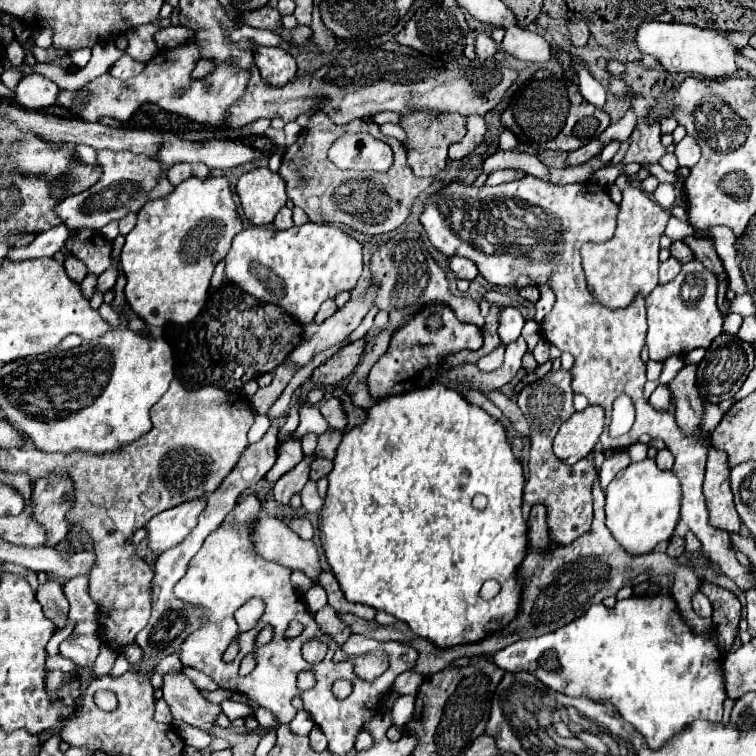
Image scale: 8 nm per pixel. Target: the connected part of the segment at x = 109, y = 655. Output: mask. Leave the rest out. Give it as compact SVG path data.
M102 645L102 649L100 649L100 655L98 655L96 663L94 663L92 677L94 677L94 679L98 679L98 677L104 677L104 675L108 675L108 671L112 669L112 665L114 665L116 657L118 657L118 655L116 655L112 649L108 649L106 645Z

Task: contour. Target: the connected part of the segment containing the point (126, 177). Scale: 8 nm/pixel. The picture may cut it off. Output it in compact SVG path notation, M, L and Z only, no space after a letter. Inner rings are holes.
M108 149L98 151L98 161L102 163L102 177L100 181L78 193L78 195L70 195L66 197L58 207L56 213L62 219L62 223L70 229L92 229L92 231L100 231L104 225L108 225L110 221L118 221L122 217L126 217L128 213L138 211L146 201L148 201L148 193L150 189L154 189L154 181L158 177L160 163L148 157L138 157L132 153L114 153Z

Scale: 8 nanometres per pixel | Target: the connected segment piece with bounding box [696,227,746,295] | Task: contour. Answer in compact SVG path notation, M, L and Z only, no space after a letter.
M714 227L706 233L696 233L696 237L702 237L702 239L706 239L708 235L712 237L714 249L716 249L718 257L722 259L724 267L726 267L728 279L732 283L732 291L736 295L744 295L746 285L744 285L744 279L742 279L742 273L740 273L740 267L738 267L738 259L736 259L736 249L734 249L736 235L728 227Z

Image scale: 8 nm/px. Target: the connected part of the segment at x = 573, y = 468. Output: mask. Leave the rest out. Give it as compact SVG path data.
M548 371L544 377L528 383L516 399L524 417L530 421L530 465L528 483L524 487L524 509L534 503L548 507L548 527L558 545L570 545L576 537L586 533L592 525L592 483L596 477L593 462L581 459L575 465L562 463L554 451L552 441L560 425L574 415L574 391L570 387L570 371Z

